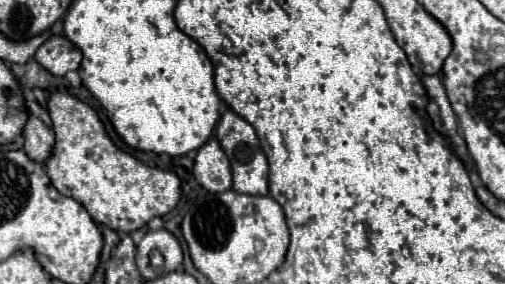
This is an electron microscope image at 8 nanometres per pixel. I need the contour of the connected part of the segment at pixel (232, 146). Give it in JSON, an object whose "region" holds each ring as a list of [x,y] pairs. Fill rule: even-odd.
{"region":[[[228,109],[226,113],[222,113],[216,125],[216,139],[232,165],[232,177],[234,177],[232,189],[248,195],[268,195],[268,161],[266,161],[266,155],[262,153],[262,147],[258,143],[258,137],[252,125],[240,115],[236,115],[232,109]]]}

